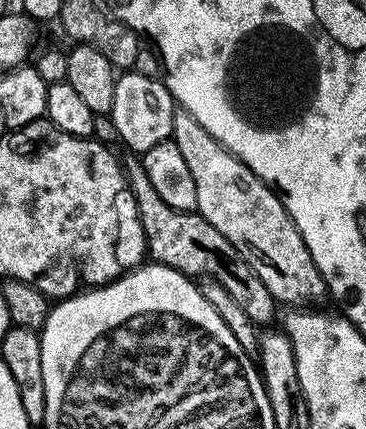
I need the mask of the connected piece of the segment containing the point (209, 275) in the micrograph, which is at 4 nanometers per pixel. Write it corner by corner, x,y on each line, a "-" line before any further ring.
129,155
129,158
124,158
123,168
125,178
129,180
129,190
135,195
148,256
156,264
171,267
190,279
196,278
196,273
202,273
202,278
219,283
254,323
265,327
262,325
267,324
279,310
278,302
273,300
271,291
263,287
263,279
251,271
239,251
235,251
235,247
231,247
231,243
227,243
227,239
223,239
223,235
219,235
219,231
215,231
215,227
211,227
211,223
207,223
200,213
167,207
167,203
159,199
159,191
151,187
151,179
147,179
147,171
140,156

